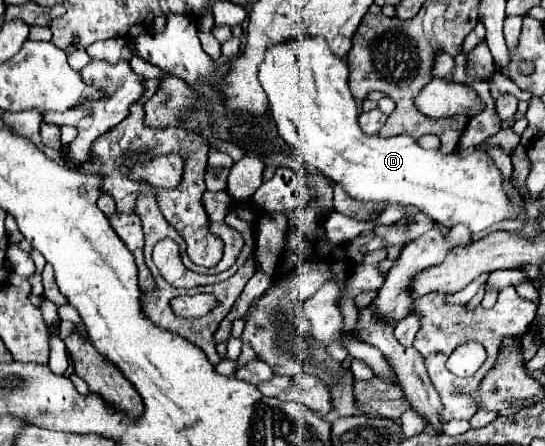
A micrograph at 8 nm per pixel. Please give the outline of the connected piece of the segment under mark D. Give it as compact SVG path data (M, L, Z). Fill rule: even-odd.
M294 39L282 45L268 47L266 57L260 65L258 79L268 95L272 117L276 121L280 137L296 149L298 157L310 167L322 171L330 181L338 183L348 197L356 201L384 201L396 205L416 207L420 213L428 215L434 223L454 227L458 223L468 225L472 233L486 231L490 225L504 219L528 221L526 199L522 205L514 205L502 187L502 173L492 163L486 151L472 151L464 157L456 153L444 155L438 149L422 149L412 137L380 137L366 135L358 125L358 105L348 89L348 67L346 61L336 57L324 39Z

